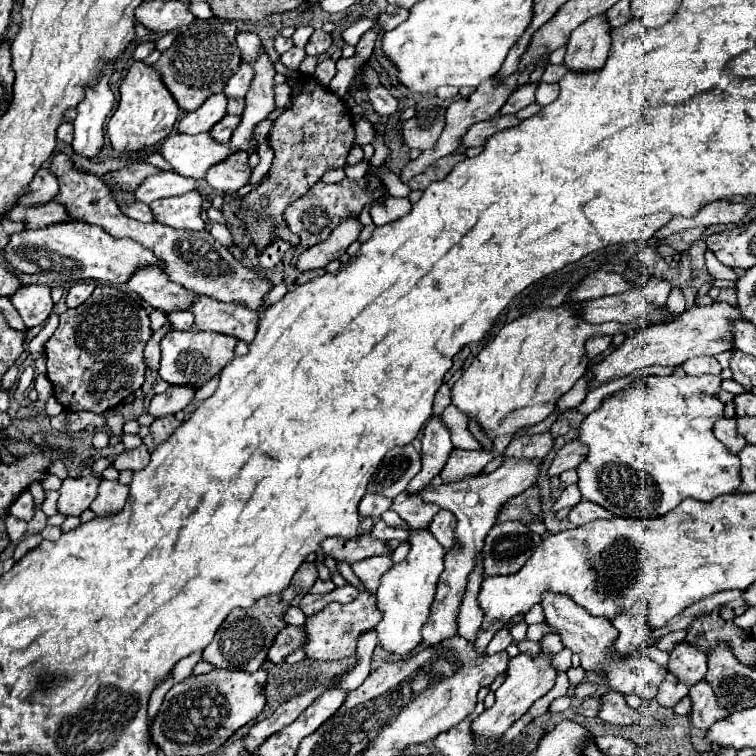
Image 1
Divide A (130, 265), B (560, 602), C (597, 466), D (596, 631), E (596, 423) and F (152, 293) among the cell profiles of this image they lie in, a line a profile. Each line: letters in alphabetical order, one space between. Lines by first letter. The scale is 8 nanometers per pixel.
A
B D
C E
F

